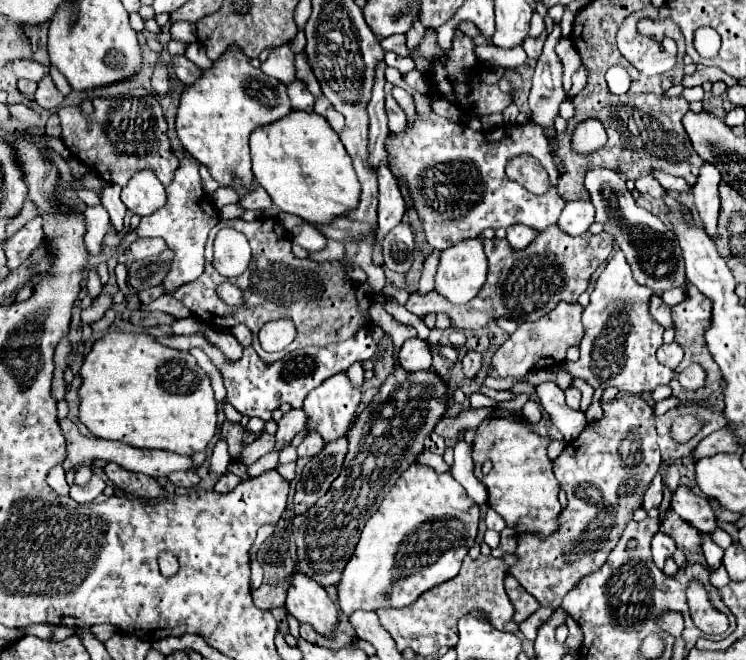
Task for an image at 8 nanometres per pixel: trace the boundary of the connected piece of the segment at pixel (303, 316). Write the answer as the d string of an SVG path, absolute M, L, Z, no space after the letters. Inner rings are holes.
M240 218L236 220L220 220L206 244L206 270L200 276L200 280L194 280L192 284L186 284L184 288L178 288L174 292L174 298L180 300L184 306L190 308L192 314L196 314L202 322L208 326L224 326L232 328L234 324L246 324L254 336L254 350L258 356L266 362L268 354L262 350L258 342L258 332L266 322L280 320L280 318L290 318L296 326L296 338L288 346L288 350L304 348L304 346L326 346L330 342L342 342L352 336L360 328L364 328L370 320L370 314L362 314L358 308L356 300L356 290L354 284L344 276L346 272L342 270L340 262L312 262L312 260L300 260L292 254L292 242L288 238L288 232L280 224L280 220L254 220L254 222L244 222ZM220 228L234 228L242 232L252 246L252 260L250 266L244 274L236 278L236 286L244 290L244 298L248 300L248 308L240 308L240 312L232 312L226 304L220 304L216 300L216 284L222 284L224 278L214 266L212 266L212 242L216 236L216 230Z

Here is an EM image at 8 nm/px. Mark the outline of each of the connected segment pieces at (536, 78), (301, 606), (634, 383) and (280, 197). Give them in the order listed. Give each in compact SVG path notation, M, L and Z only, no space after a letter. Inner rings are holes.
M554 26L554 30L550 32L550 36L546 38L544 42L544 50L542 50L542 56L538 58L538 64L536 64L536 70L534 70L534 76L532 76L532 90L530 90L530 96L528 96L528 104L530 104L530 110L532 110L532 120L542 128L542 130L548 130L546 132L546 138L548 138L548 144L550 144L550 154L554 158L554 164L556 164L556 170L558 174L564 174L564 164L560 162L560 158L556 156L556 128L554 128L554 118L558 116L558 108L560 104L566 100L566 94L562 90L562 68L560 68L560 60L554 52L554 46L558 44L562 32L560 32L560 26Z
M296 574L292 588L288 590L286 610L300 622L310 624L318 634L332 638L338 624L338 608L328 598L326 590L320 584L312 582L304 574Z
M618 250L614 254L614 258L606 264L602 274L598 276L596 286L594 286L594 290L590 294L590 304L586 306L586 310L582 314L582 322L584 322L586 334L584 334L582 344L580 344L580 360L574 362L574 364L572 362L564 362L564 366L572 372L574 378L586 380L592 388L616 386L622 392L642 394L642 392L652 392L660 384L668 384L676 376L674 370L662 366L656 360L656 350L662 346L664 328L648 312L650 296L652 296L652 292L648 288L644 288L644 286L634 282L630 264L628 264L624 252Z
M296 112L292 116L286 116L284 120L278 120L276 124L268 124L264 128L258 128L250 136L250 156L252 156L252 172L272 202L288 214L294 214L310 224L330 224L334 218L346 216L348 212L356 210L356 204L360 202L360 182L356 178L356 172L352 168L352 160L346 152L346 148L340 144L340 138L332 128L328 128L328 122L322 116L316 116L314 112Z

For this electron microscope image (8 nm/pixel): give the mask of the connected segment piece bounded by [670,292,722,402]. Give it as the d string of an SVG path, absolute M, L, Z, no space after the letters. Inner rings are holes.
M698 292L688 294L688 300L686 300L686 302L682 302L682 304L678 304L678 306L672 308L672 318L674 318L676 342L684 348L684 358L682 358L682 362L678 364L676 372L682 372L684 368L688 368L688 366L694 364L694 362L700 364L700 366L704 368L704 372L706 372L706 384L704 384L704 388L696 390L696 392L688 392L688 390L684 390L684 388L680 386L678 380L672 380L672 382L670 382L672 394L678 396L682 402L692 402L692 400L698 402L698 400L704 400L704 398L712 396L712 394L720 388L720 382L722 382L720 368L718 368L718 364L712 360L712 356L710 356L710 352L708 352L708 346L706 346L706 342L704 342L704 332L710 328L710 320L712 320L712 302L710 302L704 294L698 294Z

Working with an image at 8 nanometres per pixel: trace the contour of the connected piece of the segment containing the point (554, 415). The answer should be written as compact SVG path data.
M544 382L536 388L536 394L540 398L540 404L552 424L562 432L566 442L576 440L580 436L582 428L588 424L586 416L580 410L572 410L564 402L564 392L554 382Z

